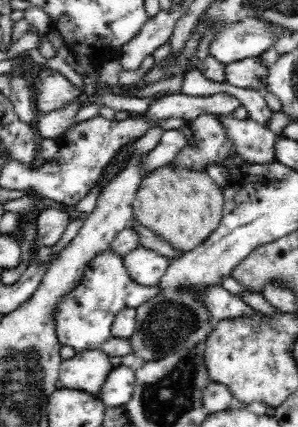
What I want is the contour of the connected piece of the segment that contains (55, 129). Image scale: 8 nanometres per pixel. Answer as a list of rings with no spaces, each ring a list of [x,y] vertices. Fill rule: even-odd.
[[[83,94],[74,102],[74,104],[68,104],[66,108],[62,110],[49,112],[48,115],[42,115],[38,113],[37,126],[38,132],[44,139],[59,139],[66,130],[71,128],[74,123],[75,115],[77,111],[81,110],[81,103],[85,100],[86,96]]]

